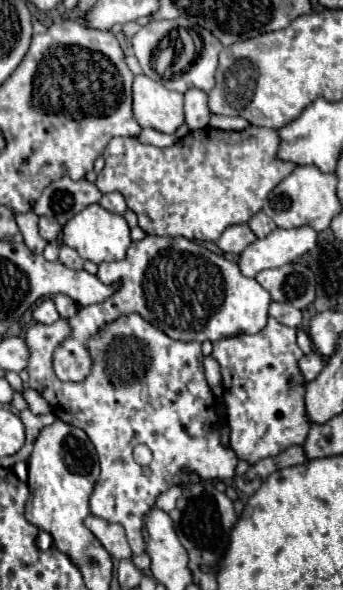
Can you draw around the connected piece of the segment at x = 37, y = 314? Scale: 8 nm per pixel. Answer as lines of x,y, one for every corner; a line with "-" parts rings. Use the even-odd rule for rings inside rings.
51,299
41,301
41,303
33,309
33,319
39,321
39,323
47,323
47,325
49,325
49,323
55,323
59,317
61,317
61,315
57,313
55,303
53,303

